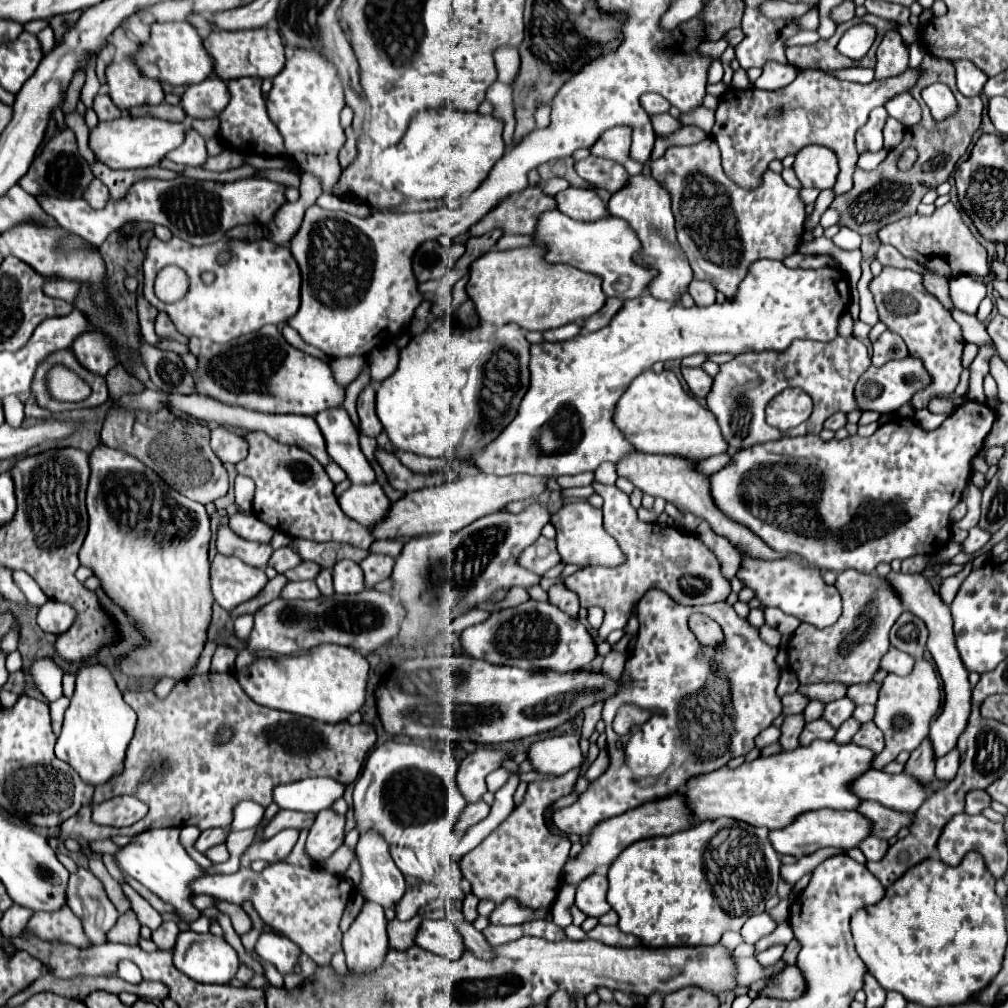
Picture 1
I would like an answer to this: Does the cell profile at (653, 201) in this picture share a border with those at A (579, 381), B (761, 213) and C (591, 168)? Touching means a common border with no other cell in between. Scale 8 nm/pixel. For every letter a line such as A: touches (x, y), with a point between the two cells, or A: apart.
A: touches (661, 299)
B: touches (674, 223)
C: touches (621, 188)

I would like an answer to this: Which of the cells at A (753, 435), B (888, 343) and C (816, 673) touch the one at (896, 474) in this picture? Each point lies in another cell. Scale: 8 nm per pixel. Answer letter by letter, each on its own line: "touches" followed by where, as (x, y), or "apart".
A: touches (752, 445)
B: apart
C: touches (856, 570)

